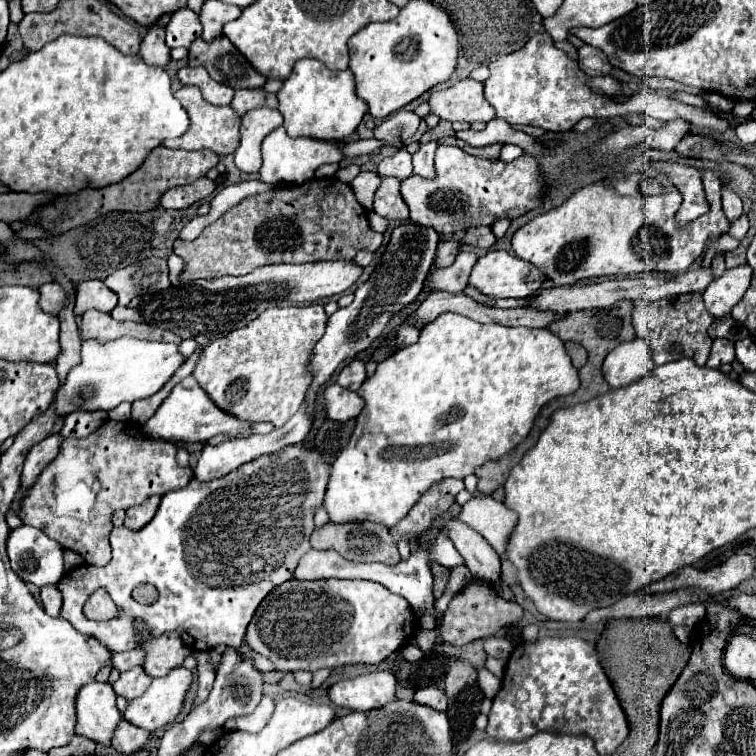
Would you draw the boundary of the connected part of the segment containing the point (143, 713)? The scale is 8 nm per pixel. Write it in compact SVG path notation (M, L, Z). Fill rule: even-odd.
M177 667L169 675L153 679L141 697L129 701L125 719L149 733L165 727L181 713L191 683L193 673L185 667Z

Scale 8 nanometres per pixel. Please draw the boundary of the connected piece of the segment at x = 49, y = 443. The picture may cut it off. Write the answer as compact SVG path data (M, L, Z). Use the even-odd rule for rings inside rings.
M59 433L49 435L47 439L39 441L35 447L31 447L25 465L23 465L23 475L21 475L21 493L17 495L17 499L11 505L11 511L17 513L23 495L29 491L29 487L35 483L37 475L43 471L43 467L47 467L47 463L51 463L51 459L55 459L55 455L59 453L63 443L63 437Z

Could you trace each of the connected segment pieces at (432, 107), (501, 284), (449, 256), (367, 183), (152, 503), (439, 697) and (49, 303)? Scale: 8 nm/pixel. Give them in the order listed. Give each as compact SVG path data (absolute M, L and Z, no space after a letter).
M461 79L449 89L435 91L429 97L429 115L437 115L447 121L491 121L495 109L483 99L483 83L475 79Z
M487 251L487 255L475 263L475 267L469 275L469 285L475 287L479 293L493 297L493 299L529 297L541 287L543 281L545 281L545 275L535 265L531 265L515 255L509 255L507 251Z
M455 239L441 241L437 247L437 253L435 253L435 265L437 267L449 267L457 257L459 247L461 247L461 241L455 241Z
M361 171L353 181L351 181L351 189L355 191L355 197L357 201L367 209L371 211L373 209L373 197L375 197L375 191L379 189L379 175L377 173L369 173L369 171Z
M153 495L151 499L147 499L147 503L141 503L139 507L129 507L127 517L125 517L125 527L131 527L133 531L145 527L153 519L153 515L157 513L159 501L161 501L161 497Z
M427 685L427 687L417 689L413 701L419 703L419 705L427 705L427 707L439 709L439 711L447 709L447 697L445 697L445 693L439 687L435 687L435 685Z
M47 283L47 285L39 287L39 293L41 293L39 307L41 307L45 313L57 315L57 313L65 307L67 291L65 291L59 283Z

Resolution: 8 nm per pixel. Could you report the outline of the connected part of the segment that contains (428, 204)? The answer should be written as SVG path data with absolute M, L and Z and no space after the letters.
M439 145L435 151L435 179L423 179L419 175L411 175L401 183L401 195L411 211L411 221L417 225L433 227L439 235L453 235L459 231L467 231L471 227L487 225L491 227L499 219L515 219L521 217L537 207L543 205L545 195L545 181L539 169L539 163L531 155L521 155L519 159L511 163L503 163L501 159L481 159L473 157L459 147L451 145Z

